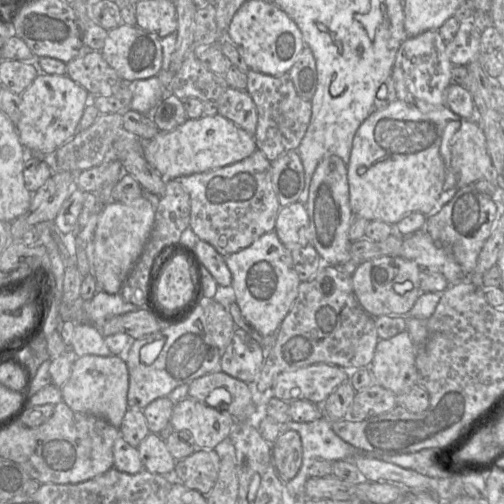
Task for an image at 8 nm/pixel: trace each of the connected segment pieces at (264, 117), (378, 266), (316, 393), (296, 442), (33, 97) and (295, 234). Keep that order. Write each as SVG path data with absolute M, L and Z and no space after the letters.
M250 69L247 78L246 91L257 109L258 120L254 134L257 149L271 162L285 152L297 150L310 122L311 102L298 96L288 73L270 76Z
M381 256L361 263L351 275L353 290L363 309L373 317L382 315L408 315L419 296L424 293L420 288L422 268L414 261L401 256Z
M313 364L283 372L275 378L271 395L289 403L306 400L322 405L339 385L348 381L349 373L329 364Z
M283 431L272 444L273 460L278 475L284 480L293 479L302 465L302 440L296 431Z
M42 72L20 97L20 119L15 125L20 142L27 151L45 153L53 152L74 137L84 109L91 101L88 91L68 75Z
M297 201L281 207L276 219L275 232L284 245L310 244L309 218L305 205Z

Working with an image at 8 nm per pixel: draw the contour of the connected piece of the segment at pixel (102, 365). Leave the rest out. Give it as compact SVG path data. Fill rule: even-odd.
M85 355L77 358L69 380L60 389L63 402L73 411L101 417L119 429L129 408L128 387L128 368L120 356Z

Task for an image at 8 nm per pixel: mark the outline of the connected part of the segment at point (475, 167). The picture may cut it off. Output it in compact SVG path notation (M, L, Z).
M398 99L381 110L374 110L357 129L347 178L353 215L392 226L413 212L425 216L438 212L461 188L479 180L487 180L497 187L497 173L487 151L485 134L476 120L456 115L446 104L409 104Z

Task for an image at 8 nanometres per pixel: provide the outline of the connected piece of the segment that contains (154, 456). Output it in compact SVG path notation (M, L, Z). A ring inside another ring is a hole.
M150 432L137 447L144 469L151 473L172 476L177 460L169 452L159 434Z

